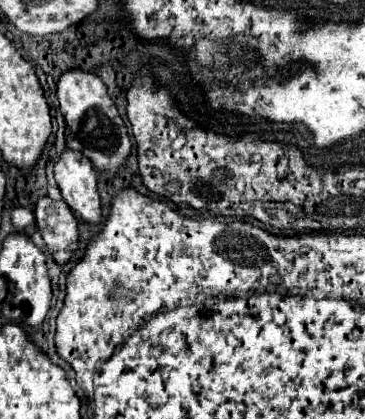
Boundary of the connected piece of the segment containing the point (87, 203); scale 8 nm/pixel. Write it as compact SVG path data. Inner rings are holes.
M66 149L60 161L54 165L54 177L72 213L80 221L98 225L102 221L102 205L96 171L90 161L82 153Z

